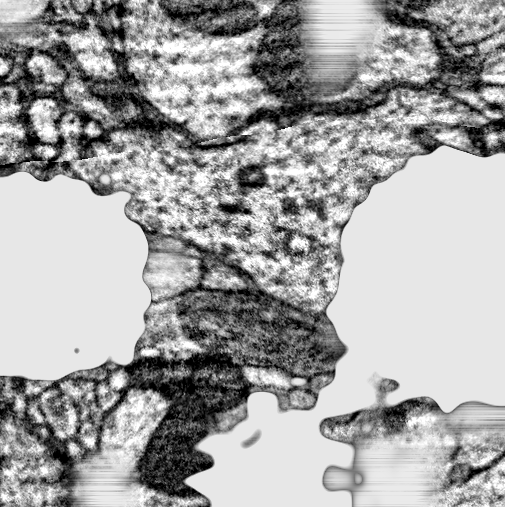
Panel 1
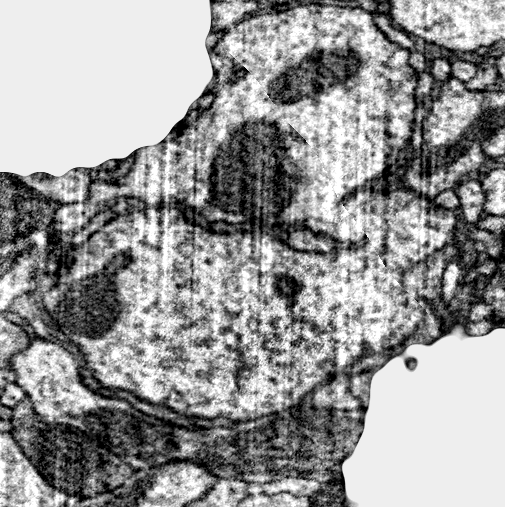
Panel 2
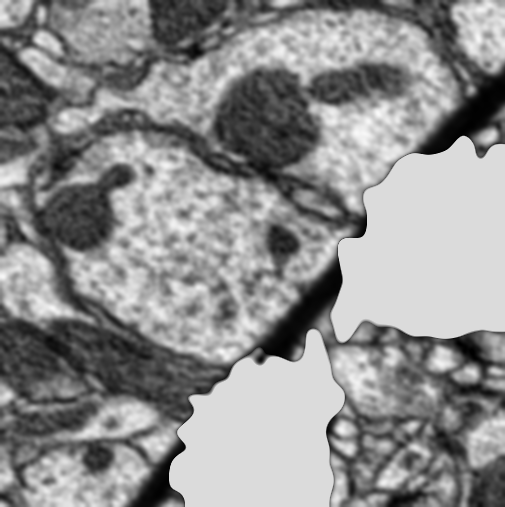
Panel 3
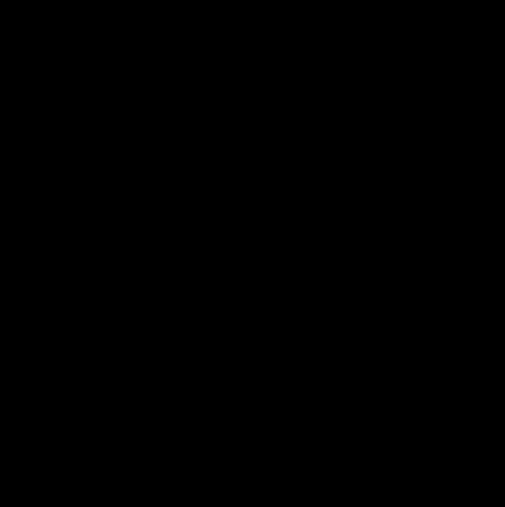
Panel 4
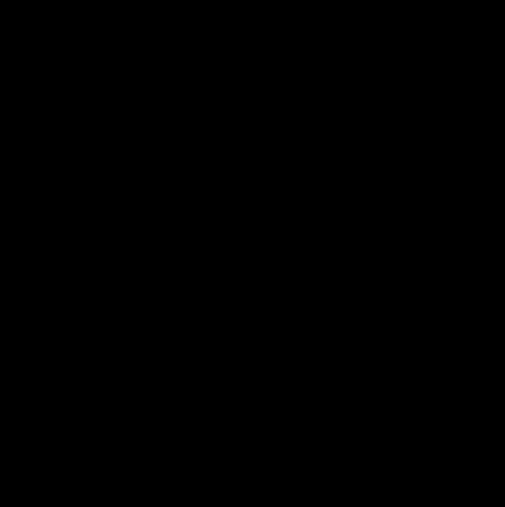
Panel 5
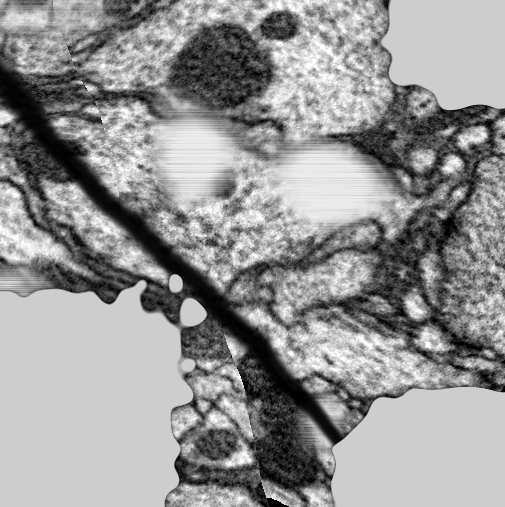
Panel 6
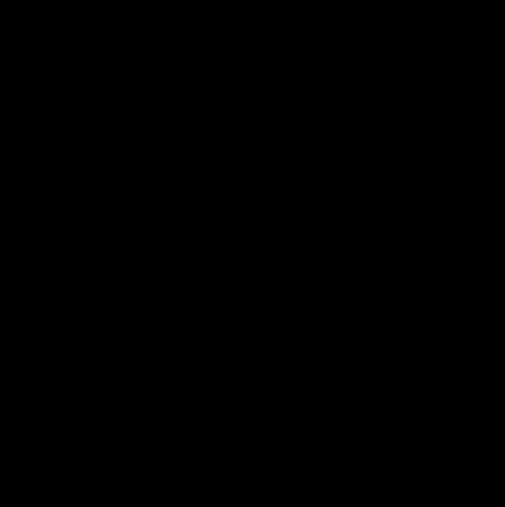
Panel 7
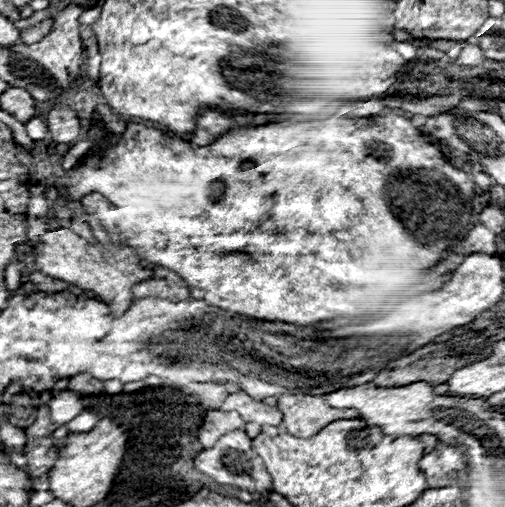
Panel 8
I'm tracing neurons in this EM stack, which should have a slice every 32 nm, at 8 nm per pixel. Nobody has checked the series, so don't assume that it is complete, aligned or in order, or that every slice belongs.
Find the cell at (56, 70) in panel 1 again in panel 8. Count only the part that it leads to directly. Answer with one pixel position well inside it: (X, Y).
(16, 103)

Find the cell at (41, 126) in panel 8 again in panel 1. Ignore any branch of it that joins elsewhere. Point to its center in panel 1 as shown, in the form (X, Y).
(43, 115)

